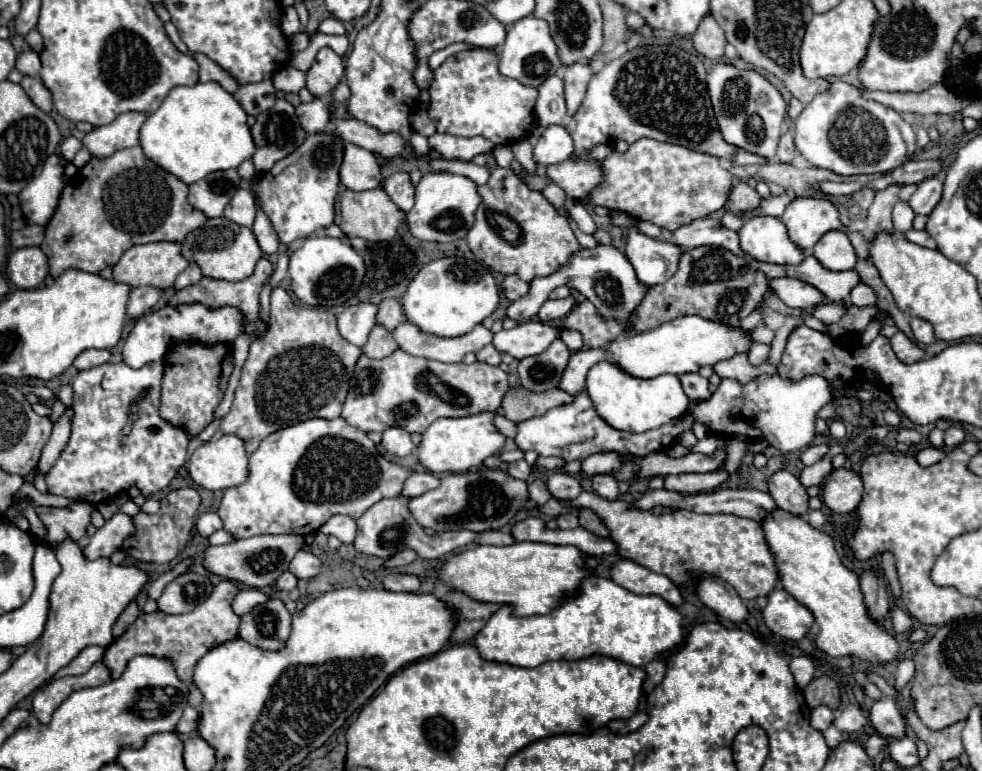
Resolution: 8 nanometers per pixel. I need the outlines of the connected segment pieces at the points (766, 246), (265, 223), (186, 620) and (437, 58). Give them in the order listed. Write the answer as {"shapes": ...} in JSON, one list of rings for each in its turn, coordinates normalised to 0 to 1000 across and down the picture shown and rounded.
{"shapes":[[[[787,280],[763,283],[753,298],[755,322],[769,337],[787,342],[816,342],[820,327],[805,314],[801,306],[801,293]]],[[[261,262],[261,271],[262,278],[260,291],[258,291],[258,304],[260,304],[260,309],[262,309],[262,314],[264,314],[266,324],[268,324],[268,329],[274,332],[274,329],[282,327],[284,309],[282,309],[278,293],[276,293],[276,285],[272,283],[272,278],[268,275],[268,270],[266,270],[264,262]]],[[[225,752],[215,776],[211,781],[207,781],[207,786],[201,786],[197,794],[190,796],[182,796],[182,799],[174,799],[174,796],[166,796],[164,791],[154,794],[154,796],[144,796],[135,812],[117,833],[113,833],[107,843],[105,859],[107,864],[113,869],[115,879],[121,879],[129,864],[129,859],[140,851],[140,848],[154,848],[154,851],[170,851],[178,859],[180,874],[182,879],[186,879],[188,885],[195,885],[195,874],[199,869],[199,861],[211,848],[211,843],[239,830],[243,825],[243,809],[245,802],[237,794],[237,776],[241,773],[243,763],[239,755],[235,752]]],[[[462,56],[451,65],[442,67],[437,75],[437,87],[439,91],[445,89],[457,73],[464,70],[465,67],[483,64],[484,61],[475,56]]]]}

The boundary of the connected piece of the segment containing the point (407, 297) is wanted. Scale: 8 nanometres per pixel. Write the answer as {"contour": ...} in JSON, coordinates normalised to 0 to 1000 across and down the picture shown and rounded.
{"contour":[[[447,335],[437,340],[427,350],[427,355],[419,363],[419,371],[410,381],[410,402],[416,418],[427,423],[431,431],[461,438],[480,431],[486,420],[490,420],[496,410],[504,405],[508,397],[508,374],[500,353],[488,353],[486,337],[476,335]]]}

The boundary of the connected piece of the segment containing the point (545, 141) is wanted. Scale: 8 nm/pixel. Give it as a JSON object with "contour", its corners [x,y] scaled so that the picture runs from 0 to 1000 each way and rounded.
{"contour":[[[559,163],[553,176],[549,179],[547,189],[543,192],[545,210],[551,210],[555,215],[573,210],[584,202],[584,179],[573,163]]]}

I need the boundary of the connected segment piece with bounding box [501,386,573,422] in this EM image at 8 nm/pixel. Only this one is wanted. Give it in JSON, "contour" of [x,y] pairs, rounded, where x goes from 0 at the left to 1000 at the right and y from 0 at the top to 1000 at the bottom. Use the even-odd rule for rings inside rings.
{"contour":[[[518,503],[518,508],[512,516],[514,540],[522,547],[535,547],[545,540],[553,540],[557,532],[573,524],[581,524],[584,514],[575,506],[557,506],[557,511],[541,511],[537,506]]]}

